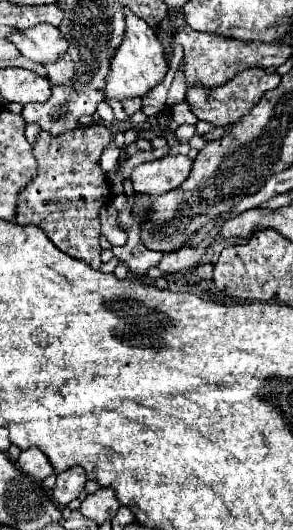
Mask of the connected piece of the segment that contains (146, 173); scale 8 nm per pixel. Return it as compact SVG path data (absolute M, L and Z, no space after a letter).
M184 155L162 157L158 161L138 165L132 175L132 189L136 193L148 195L164 195L184 183L192 171L192 159Z

